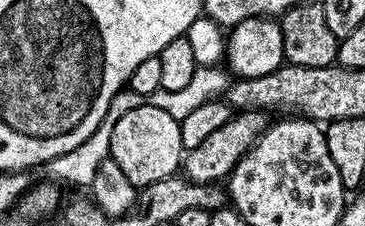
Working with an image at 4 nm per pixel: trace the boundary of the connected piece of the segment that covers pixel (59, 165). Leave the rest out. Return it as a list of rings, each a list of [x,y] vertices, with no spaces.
[[[197,65],[194,69],[192,80],[185,85],[184,89],[165,90],[159,88],[149,95],[133,93],[130,89],[119,91],[114,95],[113,101],[110,102],[109,109],[102,119],[101,125],[97,127],[90,137],[85,142],[82,142],[77,149],[70,150],[69,153],[62,154],[61,157],[53,158],[46,164],[45,169],[50,173],[48,176],[52,180],[65,185],[66,183],[73,183],[89,187],[101,162],[110,158],[113,126],[117,125],[117,122],[121,121],[130,110],[140,108],[141,105],[156,105],[159,109],[163,109],[165,113],[169,113],[174,119],[181,121],[193,113],[193,110],[197,109],[199,105],[203,105],[205,101],[222,96],[232,82],[232,76],[222,66]]]

